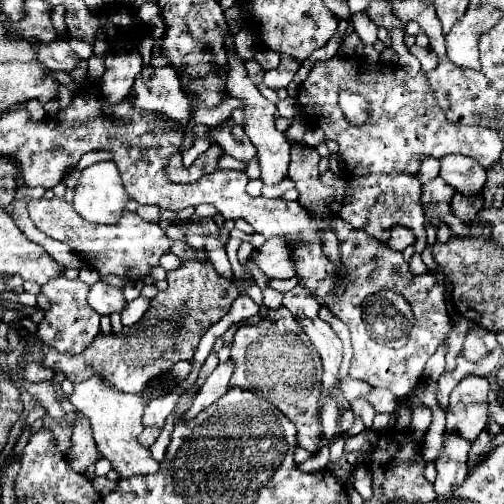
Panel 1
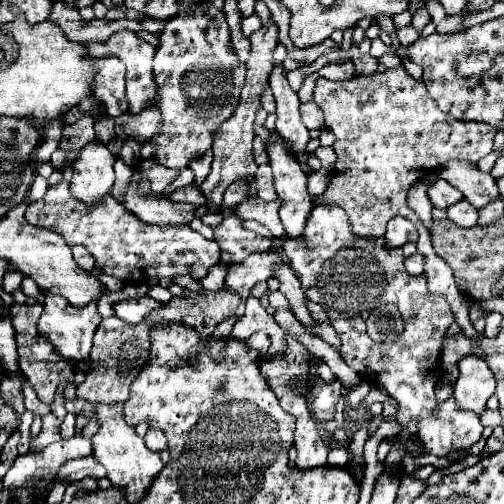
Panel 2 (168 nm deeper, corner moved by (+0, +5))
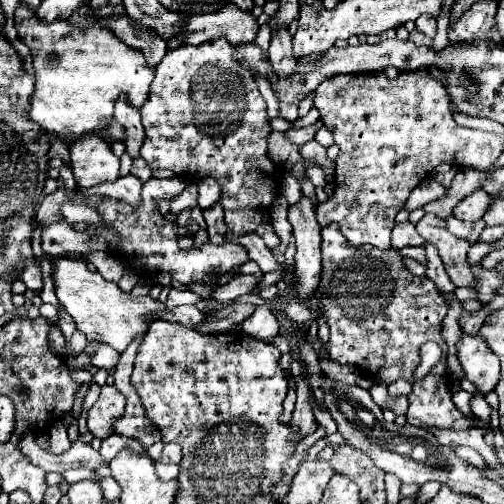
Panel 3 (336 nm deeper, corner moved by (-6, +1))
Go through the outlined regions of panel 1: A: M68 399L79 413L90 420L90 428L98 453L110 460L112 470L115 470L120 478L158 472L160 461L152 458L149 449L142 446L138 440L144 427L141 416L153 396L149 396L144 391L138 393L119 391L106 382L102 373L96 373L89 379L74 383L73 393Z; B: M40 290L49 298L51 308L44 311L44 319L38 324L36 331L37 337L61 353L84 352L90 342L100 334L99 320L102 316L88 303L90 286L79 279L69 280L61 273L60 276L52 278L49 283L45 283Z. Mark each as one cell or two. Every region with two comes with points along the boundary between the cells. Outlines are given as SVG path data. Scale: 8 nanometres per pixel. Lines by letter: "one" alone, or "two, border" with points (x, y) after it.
A: one
B: one

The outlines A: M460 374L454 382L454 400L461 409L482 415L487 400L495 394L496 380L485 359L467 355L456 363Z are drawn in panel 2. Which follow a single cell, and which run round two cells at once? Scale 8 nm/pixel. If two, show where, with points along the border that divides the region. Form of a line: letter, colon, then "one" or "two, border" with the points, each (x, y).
A: one

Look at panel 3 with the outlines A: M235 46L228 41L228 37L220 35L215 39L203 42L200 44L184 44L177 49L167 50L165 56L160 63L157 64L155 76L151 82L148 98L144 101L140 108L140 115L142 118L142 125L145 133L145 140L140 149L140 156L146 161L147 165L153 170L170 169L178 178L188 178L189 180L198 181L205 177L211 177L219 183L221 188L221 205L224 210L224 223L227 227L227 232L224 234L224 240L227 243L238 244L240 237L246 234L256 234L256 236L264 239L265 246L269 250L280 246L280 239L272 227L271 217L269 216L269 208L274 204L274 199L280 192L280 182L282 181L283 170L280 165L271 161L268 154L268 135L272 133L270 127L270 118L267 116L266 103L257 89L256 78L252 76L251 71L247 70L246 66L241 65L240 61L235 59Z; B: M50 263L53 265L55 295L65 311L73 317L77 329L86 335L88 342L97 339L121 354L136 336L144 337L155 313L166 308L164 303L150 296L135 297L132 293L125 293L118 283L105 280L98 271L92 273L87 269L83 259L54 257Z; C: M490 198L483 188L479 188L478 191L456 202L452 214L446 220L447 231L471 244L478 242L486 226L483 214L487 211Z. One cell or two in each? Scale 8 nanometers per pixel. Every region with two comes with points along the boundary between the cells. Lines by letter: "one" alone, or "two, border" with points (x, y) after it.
A: one
B: one
C: two, border (452, 214), (462, 220), (482, 218)

